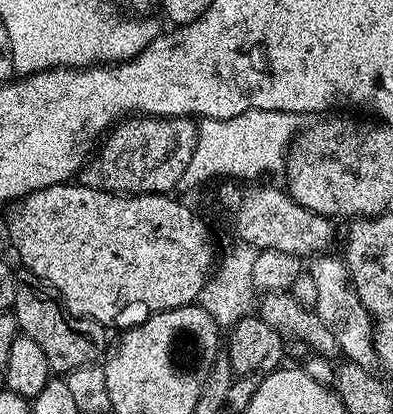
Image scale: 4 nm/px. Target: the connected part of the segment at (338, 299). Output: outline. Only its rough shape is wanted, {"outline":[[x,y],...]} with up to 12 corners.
{"outline":[[315,255],[315,313],[341,356],[375,364],[374,323],[341,256]]}

